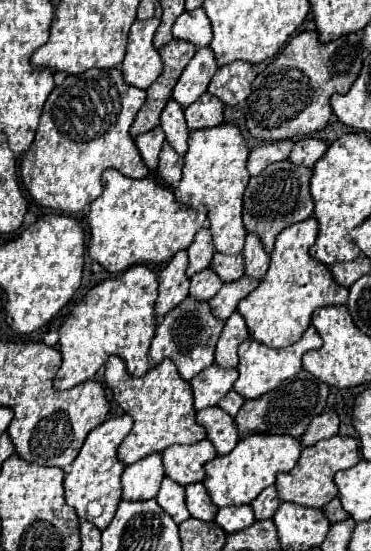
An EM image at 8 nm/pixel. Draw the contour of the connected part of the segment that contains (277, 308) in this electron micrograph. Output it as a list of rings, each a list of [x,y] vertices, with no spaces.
[[[309,217],[299,225],[291,225],[291,229],[283,229],[283,233],[279,233],[267,275],[261,279],[259,287],[237,305],[237,311],[245,317],[253,339],[269,347],[287,347],[301,339],[311,325],[311,315],[317,309],[347,303],[349,289],[337,285],[329,267],[315,261],[315,257],[309,253],[317,233],[319,223],[315,217]]]

